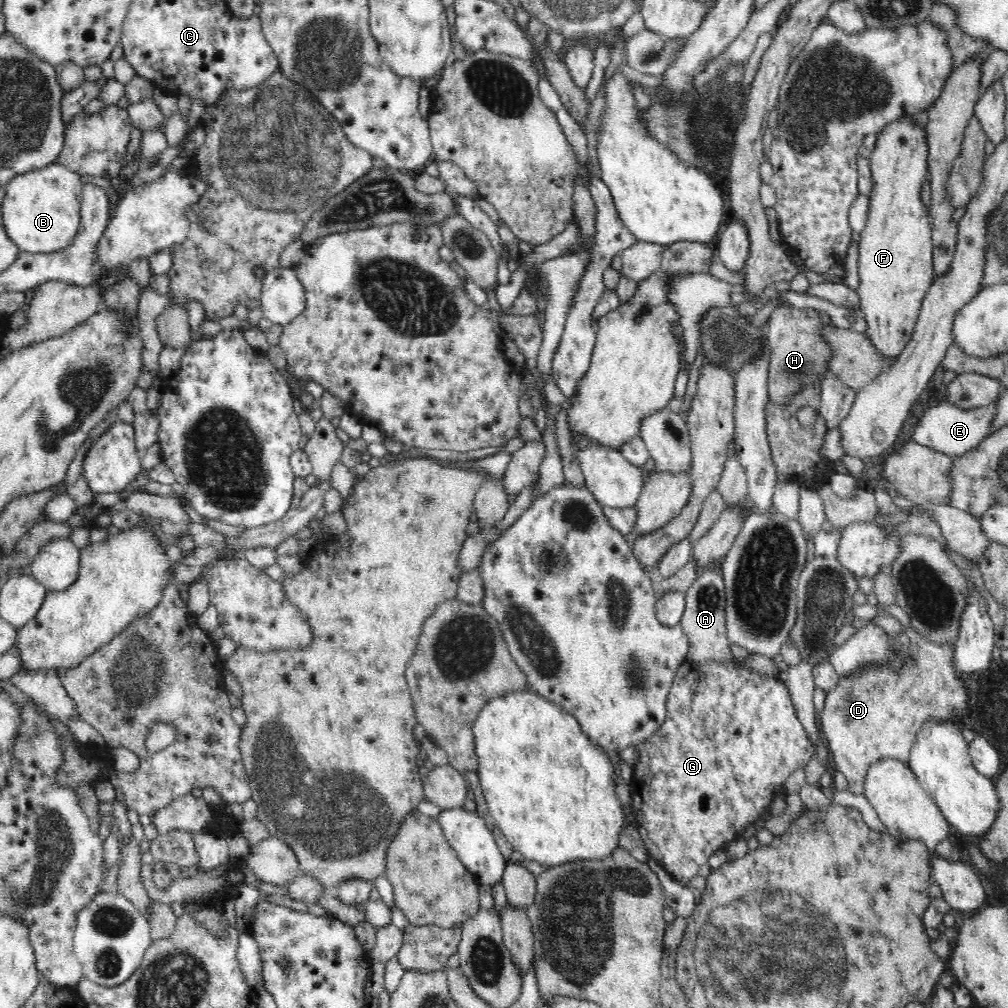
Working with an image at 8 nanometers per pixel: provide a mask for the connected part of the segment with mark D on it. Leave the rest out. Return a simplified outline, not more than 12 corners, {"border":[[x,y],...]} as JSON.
{"border":[[883,630],[818,714],[834,770],[870,764],[970,708],[956,640]]}

